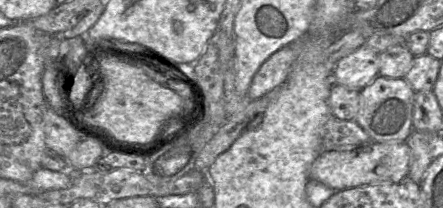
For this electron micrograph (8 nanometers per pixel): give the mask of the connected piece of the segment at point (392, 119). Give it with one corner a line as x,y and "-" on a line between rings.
377,75
360,90
356,123
370,136
372,142
406,141
413,131
413,103
415,91
404,78

